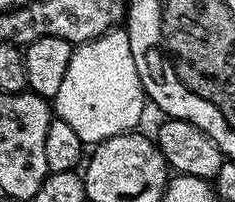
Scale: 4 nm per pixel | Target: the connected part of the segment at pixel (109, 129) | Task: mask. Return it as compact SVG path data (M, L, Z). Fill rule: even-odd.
M113 28L109 33L94 38L92 42L78 43L72 49L69 72L65 72L65 80L61 83L61 92L53 110L58 118L69 124L69 128L73 128L73 132L77 132L77 136L81 136L84 144L98 144L118 134L134 131L143 114L143 102L145 103L143 85L137 76L137 64L133 64L127 31Z

